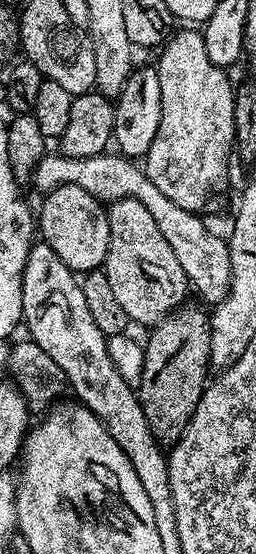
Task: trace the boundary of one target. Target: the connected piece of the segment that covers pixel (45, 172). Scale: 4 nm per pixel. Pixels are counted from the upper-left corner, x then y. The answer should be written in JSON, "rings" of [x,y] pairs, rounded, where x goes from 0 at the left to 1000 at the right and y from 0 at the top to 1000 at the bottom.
{"rings":[[[234,274],[180,276],[176,283],[152,289],[152,296],[129,301],[125,334],[137,332],[160,341],[160,347],[188,347],[230,339],[246,332],[293,332],[309,339],[324,339],[340,347],[355,347],[355,354],[395,359],[398,366],[461,365],[469,357],[523,357],[543,361],[543,368],[559,368],[559,375],[574,375],[574,383],[590,383],[590,392],[605,397],[605,404],[621,404],[621,419],[637,419],[637,433],[652,433],[652,440],[668,440],[668,455],[684,455],[684,462],[699,462],[699,477],[715,482],[715,491],[730,498],[742,518],[789,538],[789,547],[844,549],[863,545],[895,531],[895,514],[902,513],[902,462],[895,460],[895,439],[875,428],[863,430],[832,415],[801,410],[801,394],[750,386],[738,379],[699,375],[699,368],[684,368],[684,361],[652,361],[652,354],[637,354],[637,347],[621,347],[621,339],[605,339],[605,332],[590,332],[590,325],[570,318],[563,305],[531,291],[508,289],[457,274],[414,274],[375,278],[352,285],[266,285],[258,278]]]}

